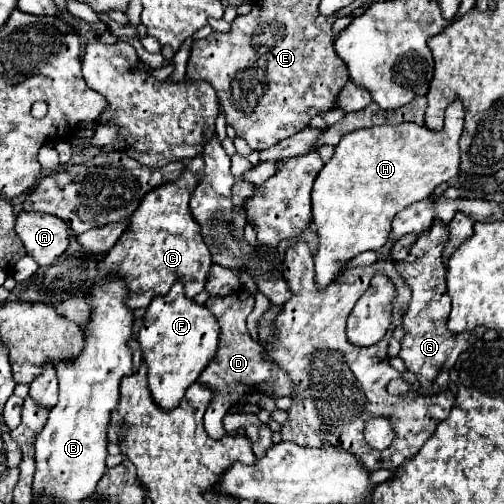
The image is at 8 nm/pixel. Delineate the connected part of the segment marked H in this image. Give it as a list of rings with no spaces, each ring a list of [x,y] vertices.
[[[454,101],[446,109],[446,123],[442,131],[430,131],[426,125],[416,123],[400,123],[400,125],[378,125],[368,129],[358,129],[340,139],[336,145],[334,157],[324,165],[318,173],[314,189],[312,189],[312,223],[318,233],[318,253],[314,255],[316,269],[316,285],[318,289],[326,289],[342,271],[344,263],[356,257],[362,251],[378,251],[386,245],[392,219],[396,213],[406,209],[408,205],[422,201],[432,195],[432,191],[458,175],[460,169],[460,149],[458,141],[464,127],[464,107],[460,101]]]

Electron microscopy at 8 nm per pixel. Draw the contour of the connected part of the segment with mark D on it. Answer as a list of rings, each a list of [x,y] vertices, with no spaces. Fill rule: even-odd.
[[[240,291],[226,295],[226,297],[210,297],[206,301],[206,307],[210,309],[210,313],[218,319],[220,325],[220,343],[218,343],[218,351],[214,355],[214,359],[208,363],[208,367],[202,371],[202,375],[198,377],[200,385],[210,387],[214,399],[210,401],[210,407],[206,409],[204,415],[204,425],[206,431],[212,439],[220,439],[226,431],[222,425],[224,415],[228,413],[228,409],[232,405],[236,405],[246,393],[252,393],[260,383],[268,383],[270,385],[270,397],[282,397],[282,395],[290,395],[292,383],[288,379],[288,375],[272,361],[266,361],[262,357],[264,347],[254,341],[246,329],[246,317],[250,315],[252,307],[254,307],[254,295],[248,291]]]

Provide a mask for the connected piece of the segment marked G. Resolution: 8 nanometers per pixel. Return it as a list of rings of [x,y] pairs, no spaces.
[[[440,221],[432,225],[426,233],[418,235],[418,241],[410,247],[410,253],[402,261],[394,261],[398,273],[412,289],[410,305],[402,315],[404,339],[400,341],[398,357],[404,361],[406,369],[418,375],[420,393],[436,395],[448,387],[448,373],[454,367],[460,353],[464,353],[476,339],[484,335],[484,327],[476,327],[474,331],[454,335],[446,329],[446,321],[450,315],[450,297],[446,295],[446,269],[442,265],[442,249],[448,241],[448,227]]]

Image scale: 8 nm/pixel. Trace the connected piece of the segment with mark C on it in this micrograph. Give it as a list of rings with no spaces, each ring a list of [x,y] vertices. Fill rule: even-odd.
[[[184,171],[182,179],[150,191],[130,217],[130,227],[104,255],[104,273],[120,277],[128,285],[130,295],[126,297],[126,305],[130,309],[146,307],[152,297],[166,295],[176,281],[184,285],[186,297],[190,299],[204,289],[212,261],[210,251],[200,237],[200,227],[188,207],[190,191],[194,191],[196,185],[196,177],[190,171]]]

